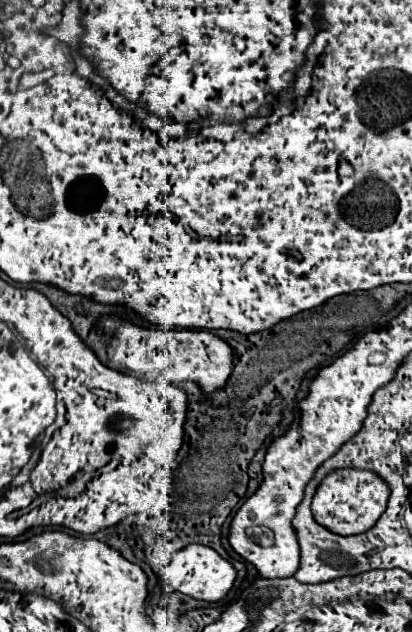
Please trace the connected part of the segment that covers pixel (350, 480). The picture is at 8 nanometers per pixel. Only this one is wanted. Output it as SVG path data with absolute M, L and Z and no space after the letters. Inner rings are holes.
M338 468L328 472L324 480L318 484L310 510L314 514L314 520L320 526L340 536L352 536L352 534L362 534L370 530L378 522L378 518L386 510L388 498L390 498L388 484L372 470Z

